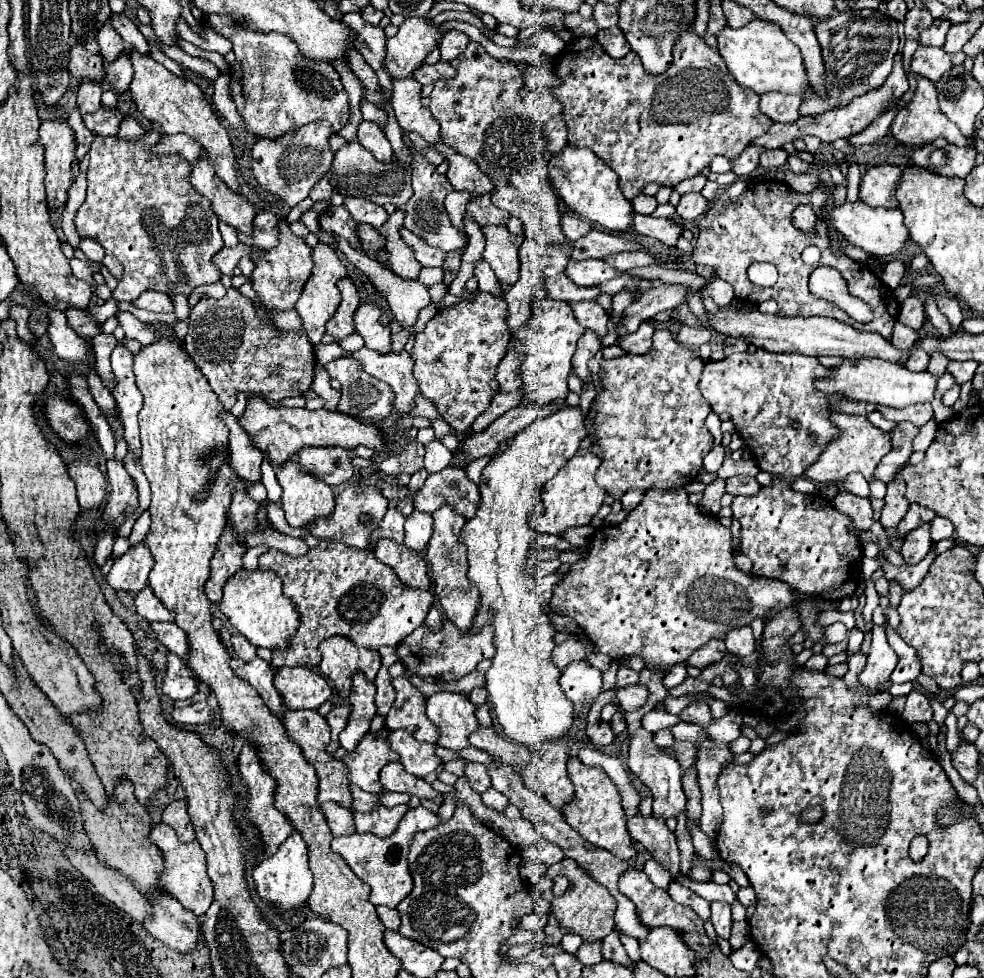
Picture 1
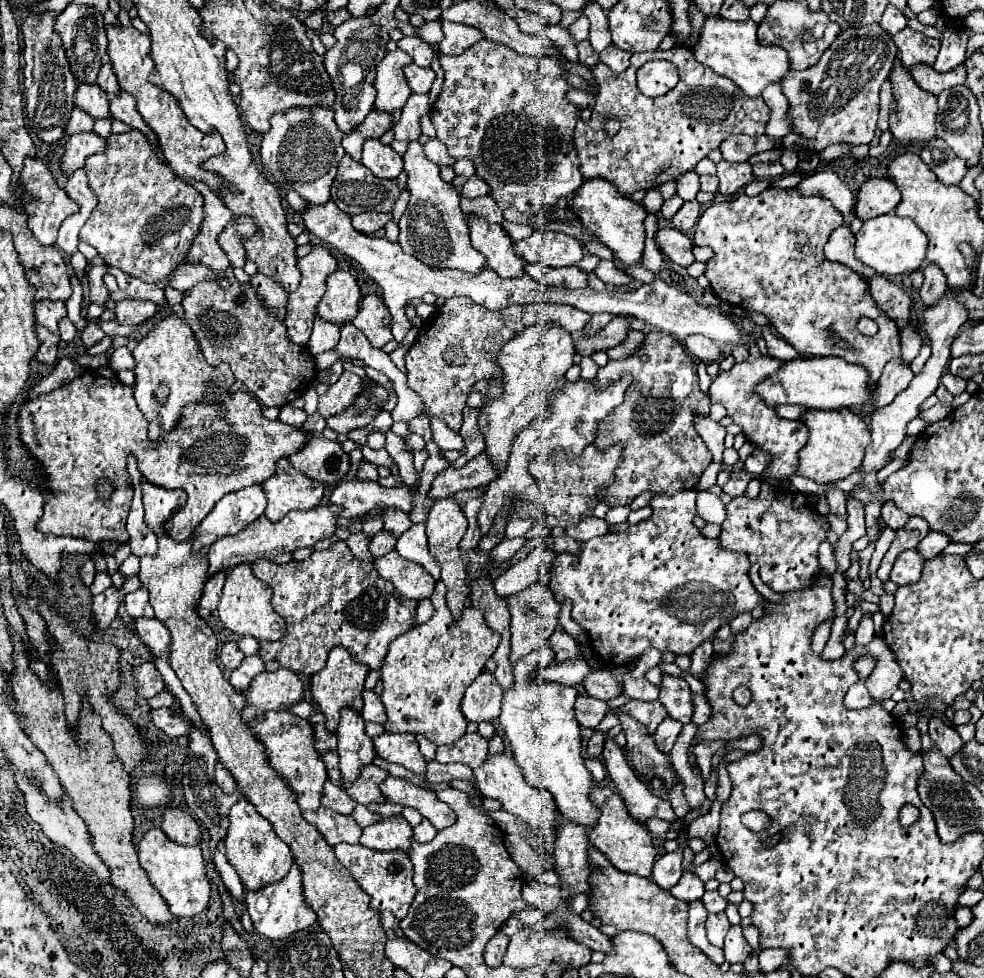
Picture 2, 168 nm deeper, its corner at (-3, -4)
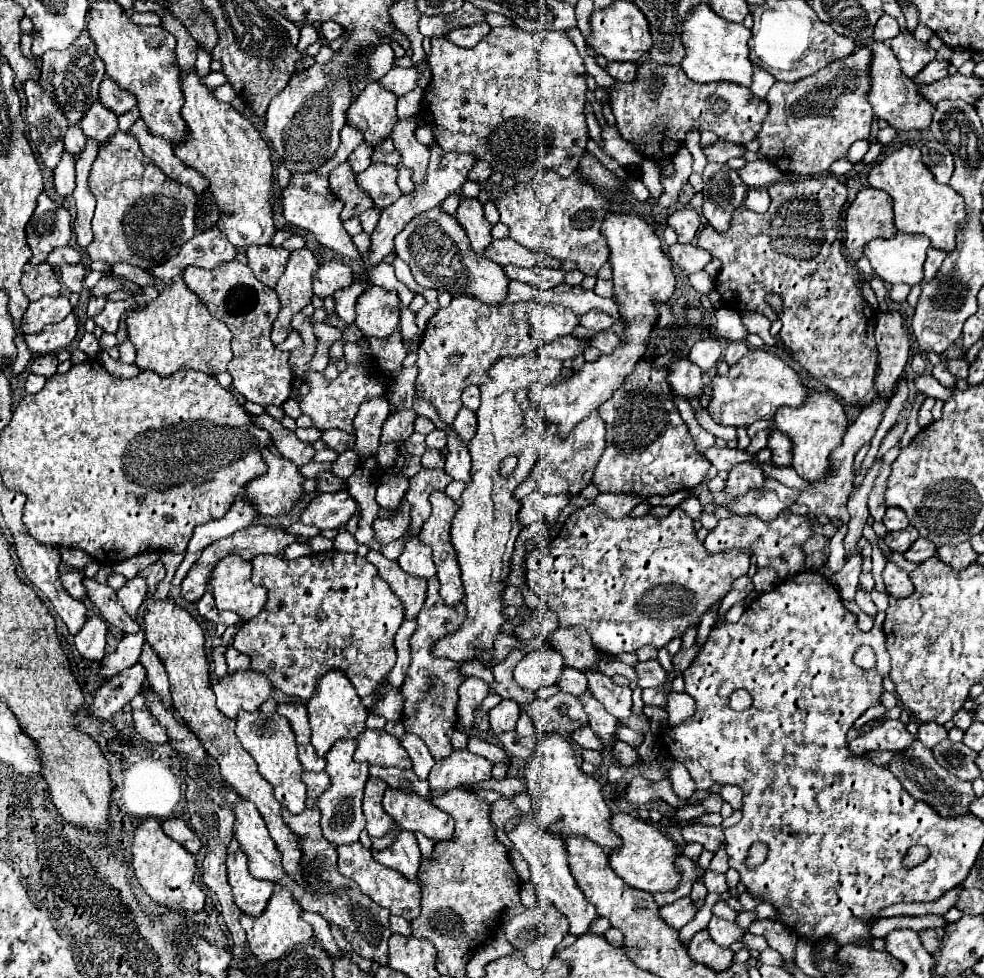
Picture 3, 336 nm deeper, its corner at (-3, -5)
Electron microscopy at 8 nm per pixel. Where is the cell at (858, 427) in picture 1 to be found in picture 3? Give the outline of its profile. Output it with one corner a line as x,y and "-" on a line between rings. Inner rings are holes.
815,391
811,393
811,397
807,397
803,407
781,407
775,413
775,425
779,431
787,433
793,439
793,469
809,481
819,481
823,477
827,477
827,473
831,471
831,451
837,449
843,441
843,435
847,431
847,415
843,405
833,399
829,393
821,393

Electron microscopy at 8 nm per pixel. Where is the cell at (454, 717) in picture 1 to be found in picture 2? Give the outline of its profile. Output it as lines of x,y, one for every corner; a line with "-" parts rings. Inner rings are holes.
465,734
463,738
459,738
453,744
439,746
435,760
441,762
441,764
461,762
469,768
477,768
487,760
487,756
489,756
487,740
481,738
479,734

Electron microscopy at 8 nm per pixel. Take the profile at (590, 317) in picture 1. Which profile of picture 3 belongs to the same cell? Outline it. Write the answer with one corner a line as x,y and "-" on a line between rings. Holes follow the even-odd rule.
455,297
449,307
439,309
427,323
417,353
417,395
429,401
441,421
453,423
461,409
461,393
469,385
489,381
489,367
505,355
533,353
545,343
573,333
579,317
561,305
539,305
537,301
483,305
475,297

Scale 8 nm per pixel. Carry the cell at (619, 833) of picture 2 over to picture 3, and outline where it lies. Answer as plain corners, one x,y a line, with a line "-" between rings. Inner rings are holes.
615,813
609,819
611,829
621,837
621,847
613,849
609,853
609,865
611,869
631,887
643,889
649,893
657,891
671,891
681,879
679,869
673,865
675,857
679,855
677,845
665,837
655,825
649,821
643,821
639,817
633,817
629,813

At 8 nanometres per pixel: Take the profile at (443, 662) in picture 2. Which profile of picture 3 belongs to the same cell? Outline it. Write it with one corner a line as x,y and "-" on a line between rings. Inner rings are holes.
429,579
427,599
417,615
419,625
417,631
411,635
411,665
407,669
403,685
399,687
399,693
403,695
403,725
409,733
415,733
425,741
435,759
443,759
453,751
451,735
457,727
455,707
459,701
459,687
467,677
461,673
463,665
431,655
431,645
435,645
435,641
443,639
447,633
455,633
455,629
459,629
467,615
465,609
465,603
457,603
453,607
445,605
439,597
439,579

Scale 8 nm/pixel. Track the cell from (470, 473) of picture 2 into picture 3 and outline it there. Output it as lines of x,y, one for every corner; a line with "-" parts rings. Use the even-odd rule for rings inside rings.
421,469
411,481
407,489
407,501
411,503
411,527
409,533
417,535
421,525
431,513
429,495
431,491
445,491
451,483
451,477
443,469

